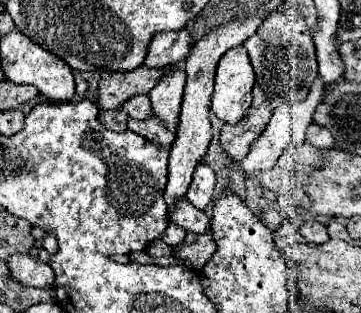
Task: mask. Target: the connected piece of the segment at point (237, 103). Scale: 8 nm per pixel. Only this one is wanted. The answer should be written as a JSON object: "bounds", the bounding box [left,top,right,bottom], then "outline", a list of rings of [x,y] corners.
{"bounds":[210,45,254,123],"outline":[[[242,45],[228,49],[216,67],[216,85],[210,109],[226,123],[238,123],[252,101],[254,75]]]}

